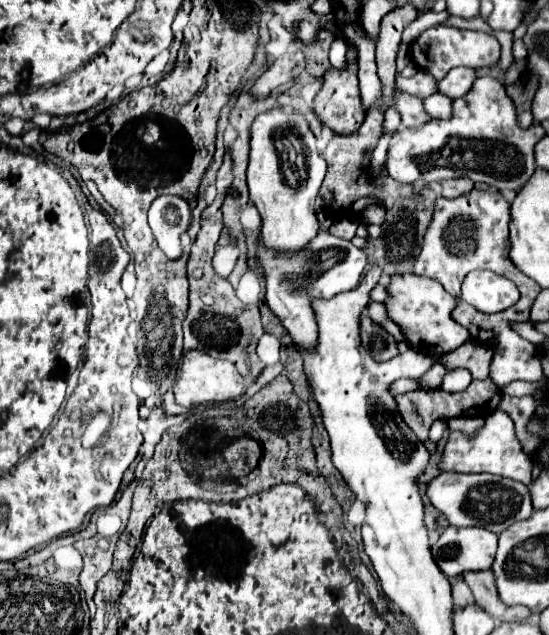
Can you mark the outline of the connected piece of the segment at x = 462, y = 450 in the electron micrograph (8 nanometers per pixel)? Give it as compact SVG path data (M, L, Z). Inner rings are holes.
M495 410L487 422L473 432L473 436L465 436L463 432L449 432L449 440L447 446L443 450L439 468L443 472L487 472L487 474L497 474L497 476L505 476L505 478L513 478L517 482L523 482L525 486L531 484L531 464L533 460L521 452L521 444L515 438L515 430L513 430L513 420L503 412L503 410Z

